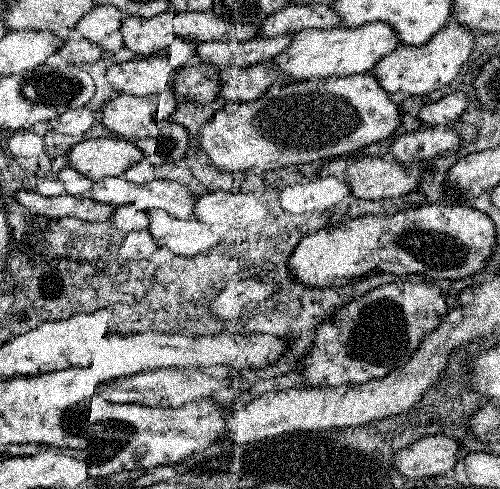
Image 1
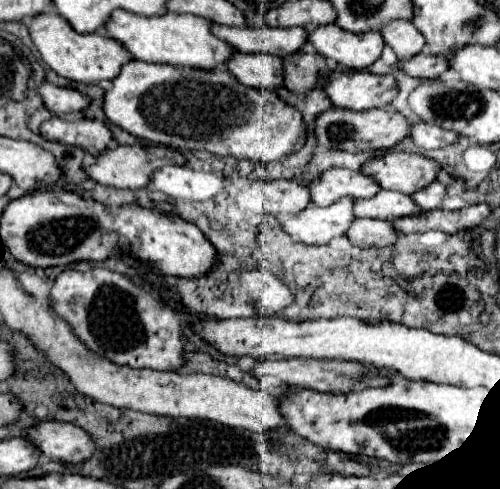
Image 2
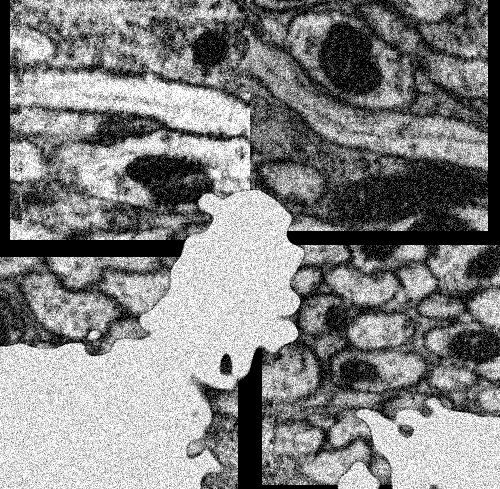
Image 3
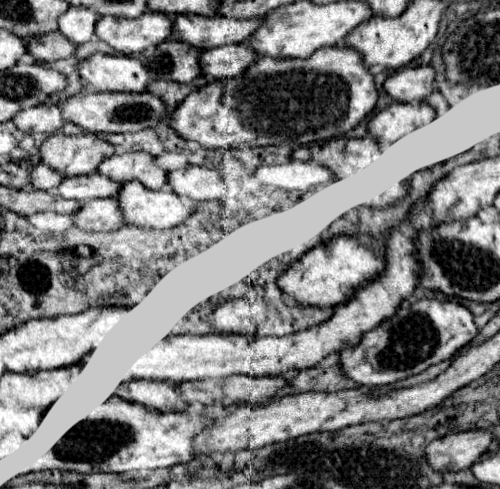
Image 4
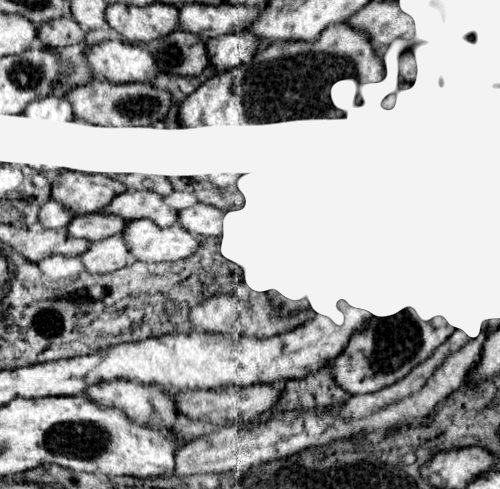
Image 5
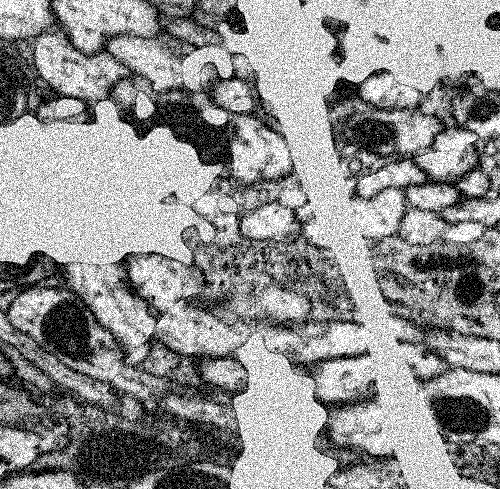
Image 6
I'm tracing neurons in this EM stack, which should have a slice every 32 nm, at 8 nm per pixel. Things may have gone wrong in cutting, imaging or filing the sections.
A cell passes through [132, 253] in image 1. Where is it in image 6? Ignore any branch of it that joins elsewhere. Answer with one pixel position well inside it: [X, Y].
[418, 227]

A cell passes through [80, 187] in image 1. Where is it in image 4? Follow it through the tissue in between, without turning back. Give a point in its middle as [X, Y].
[42, 178]

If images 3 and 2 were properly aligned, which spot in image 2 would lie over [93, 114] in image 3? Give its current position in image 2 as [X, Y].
[333, 364]

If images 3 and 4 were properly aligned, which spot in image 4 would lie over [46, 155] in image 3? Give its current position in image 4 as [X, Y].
[226, 423]

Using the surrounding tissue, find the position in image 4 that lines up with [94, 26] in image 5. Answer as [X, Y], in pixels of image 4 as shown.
[80, 39]

